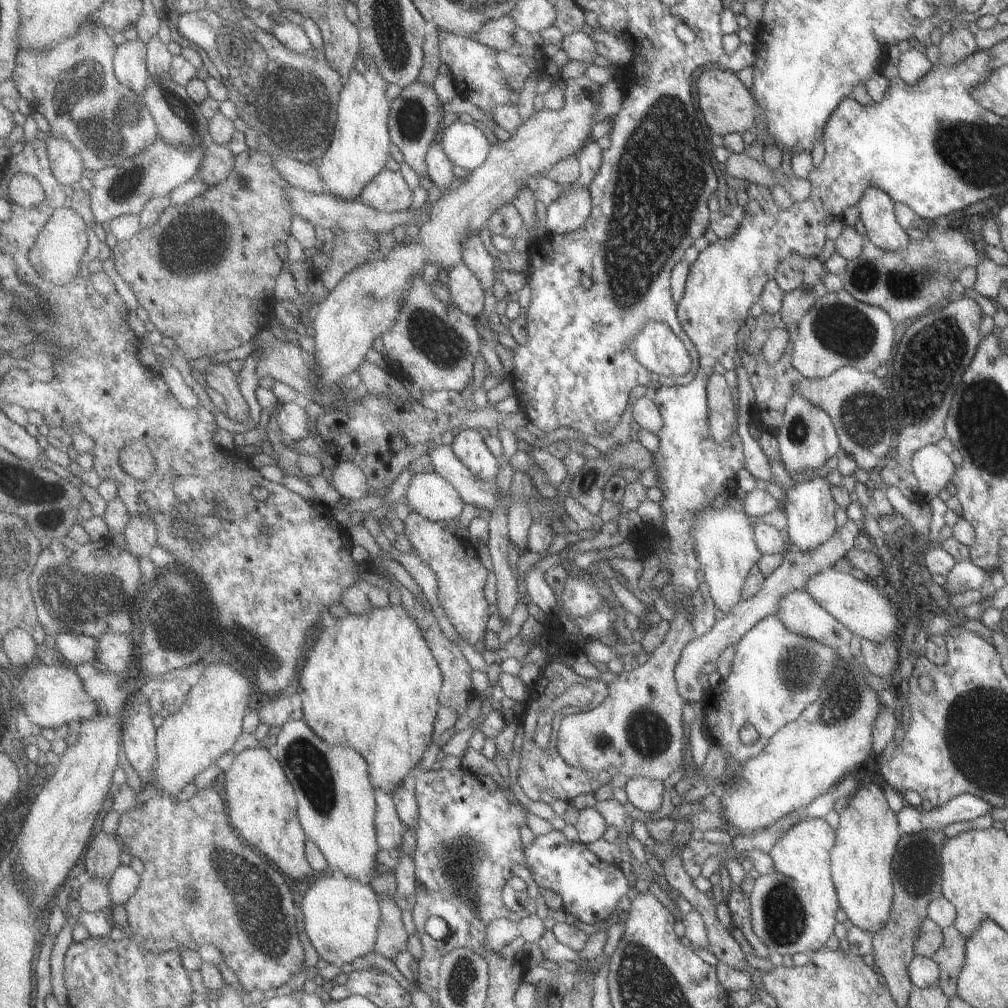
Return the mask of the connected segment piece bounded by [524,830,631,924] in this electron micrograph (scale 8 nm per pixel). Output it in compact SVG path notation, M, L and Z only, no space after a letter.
M552 830L537 836L525 847L526 864L543 889L554 890L563 897L564 909L587 924L611 921L620 907L621 898L631 888L628 876L617 865L601 860L585 843L571 842L563 831Z

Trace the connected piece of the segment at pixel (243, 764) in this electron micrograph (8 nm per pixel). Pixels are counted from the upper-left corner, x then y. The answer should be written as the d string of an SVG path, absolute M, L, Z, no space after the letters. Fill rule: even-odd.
M266 747L242 750L224 776L229 818L241 836L289 876L310 881L315 870L306 857L309 838L300 821L296 790L274 750Z

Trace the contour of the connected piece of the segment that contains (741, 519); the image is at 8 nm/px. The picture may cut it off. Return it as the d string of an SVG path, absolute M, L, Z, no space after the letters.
M729 506L722 510L715 510L714 507L702 509L696 513L694 523L692 539L696 542L700 572L709 583L710 596L716 602L718 612L728 613L741 600L743 581L761 555L754 543L752 526L743 511L735 511Z

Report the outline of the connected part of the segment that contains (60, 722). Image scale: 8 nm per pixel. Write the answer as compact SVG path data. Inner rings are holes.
M36 661L21 670L20 682L24 691L23 703L25 703L26 715L33 724L42 728L56 730L67 726L71 720L81 722L98 715L98 704L85 692L83 681L77 676L74 665L64 666L57 663L47 666L41 661Z

